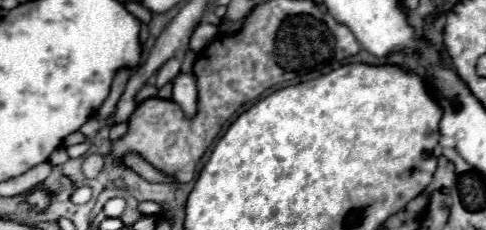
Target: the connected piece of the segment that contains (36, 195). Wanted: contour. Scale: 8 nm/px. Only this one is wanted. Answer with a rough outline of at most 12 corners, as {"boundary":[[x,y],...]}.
{"boundary":[[33,189],[25,201],[33,211],[43,211],[51,203],[51,191]]}

